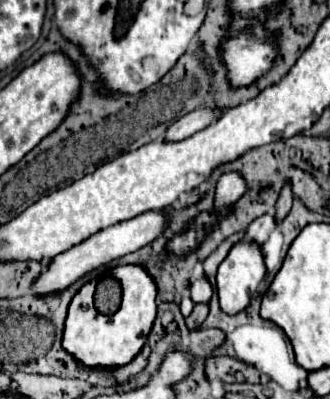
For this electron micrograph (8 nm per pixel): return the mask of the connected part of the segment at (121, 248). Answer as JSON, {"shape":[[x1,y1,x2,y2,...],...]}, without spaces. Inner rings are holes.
{"shape":[[147,211,145,215,139,215,139,217,133,217,125,223,117,223,113,227,107,227,107,229,101,229,99,233,91,235,89,239,85,239,83,243,67,249,65,253,57,255,51,259,51,263,47,265,47,269,33,281,31,285,31,291,35,297,47,297,47,295,59,295,63,293,65,289,69,289,73,283,77,283,81,277,85,277,87,273,99,269,101,265,105,263,111,263,127,253,133,253,145,245,149,245,155,237,161,235,165,227,165,215,163,211]]}

